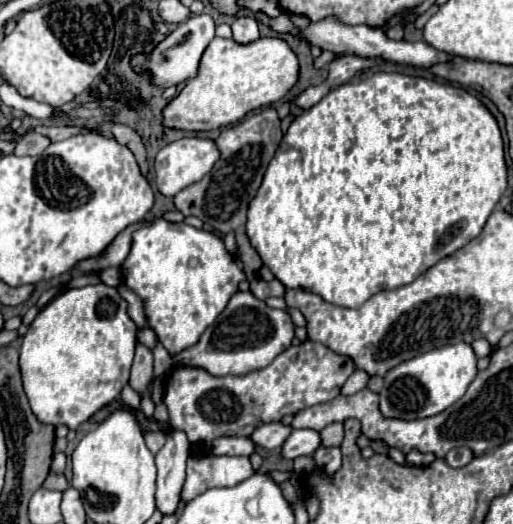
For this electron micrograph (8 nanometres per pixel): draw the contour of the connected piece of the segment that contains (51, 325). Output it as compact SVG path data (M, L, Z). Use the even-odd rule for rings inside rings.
M98 283L80 289L68 289L56 295L30 323L20 347L22 384L38 421L76 429L98 409L112 403L120 395L122 387L128 385L136 349L136 331L136 323L128 315L128 303L116 287Z

